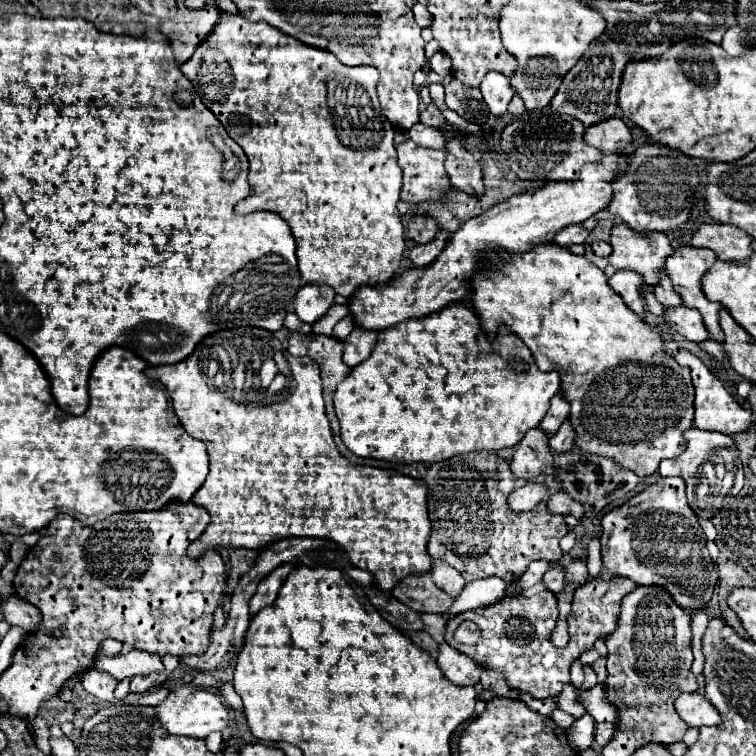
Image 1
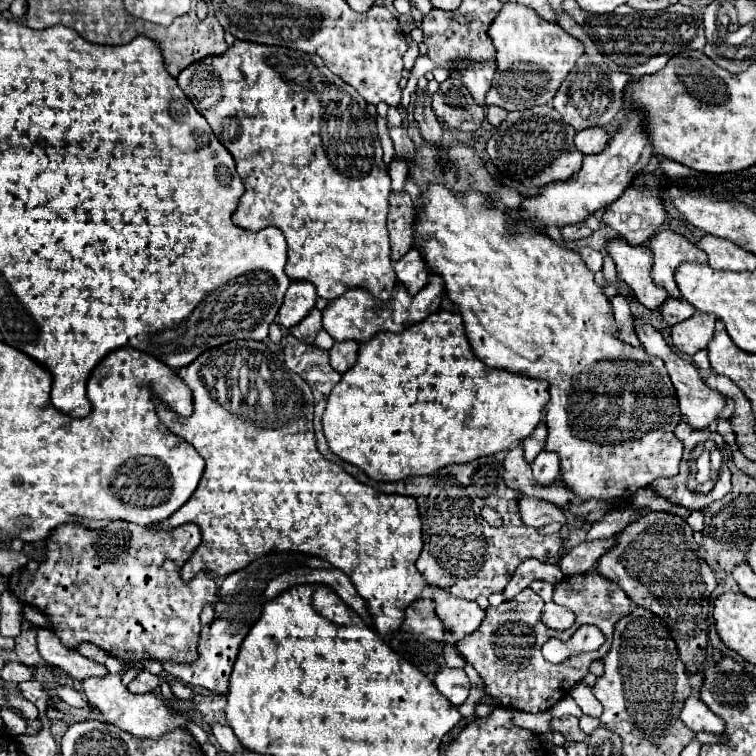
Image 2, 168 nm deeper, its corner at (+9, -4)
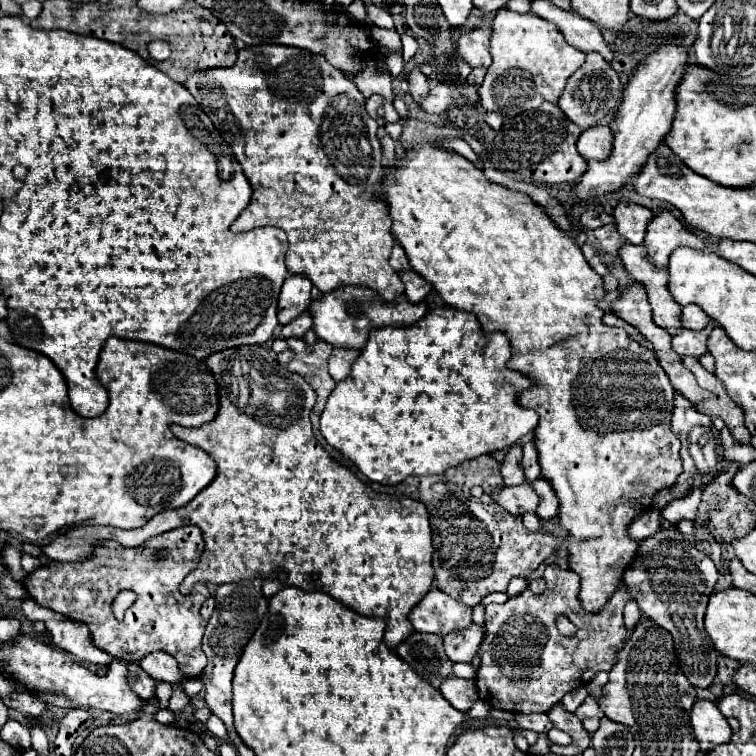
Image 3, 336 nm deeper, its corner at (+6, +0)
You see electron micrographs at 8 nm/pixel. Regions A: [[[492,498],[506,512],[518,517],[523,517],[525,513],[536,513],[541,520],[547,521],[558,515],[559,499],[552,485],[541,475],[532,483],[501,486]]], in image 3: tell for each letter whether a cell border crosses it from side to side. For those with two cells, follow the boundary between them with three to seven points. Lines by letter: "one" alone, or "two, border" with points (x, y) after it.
A: two, border (531, 483), (530, 485), (538, 497), (536, 512)

